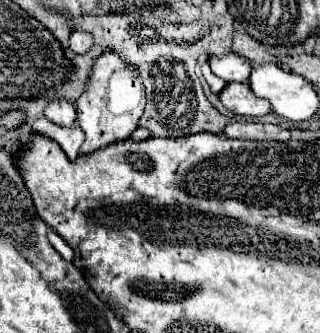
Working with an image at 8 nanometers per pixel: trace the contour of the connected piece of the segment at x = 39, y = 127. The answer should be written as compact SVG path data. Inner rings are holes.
M39 118L31 126L31 130L41 132L45 136L51 136L61 146L61 150L69 156L69 160L77 158L79 148L83 144L83 130L81 130L81 126L77 122L73 126L57 126L51 120L47 120L47 118Z

